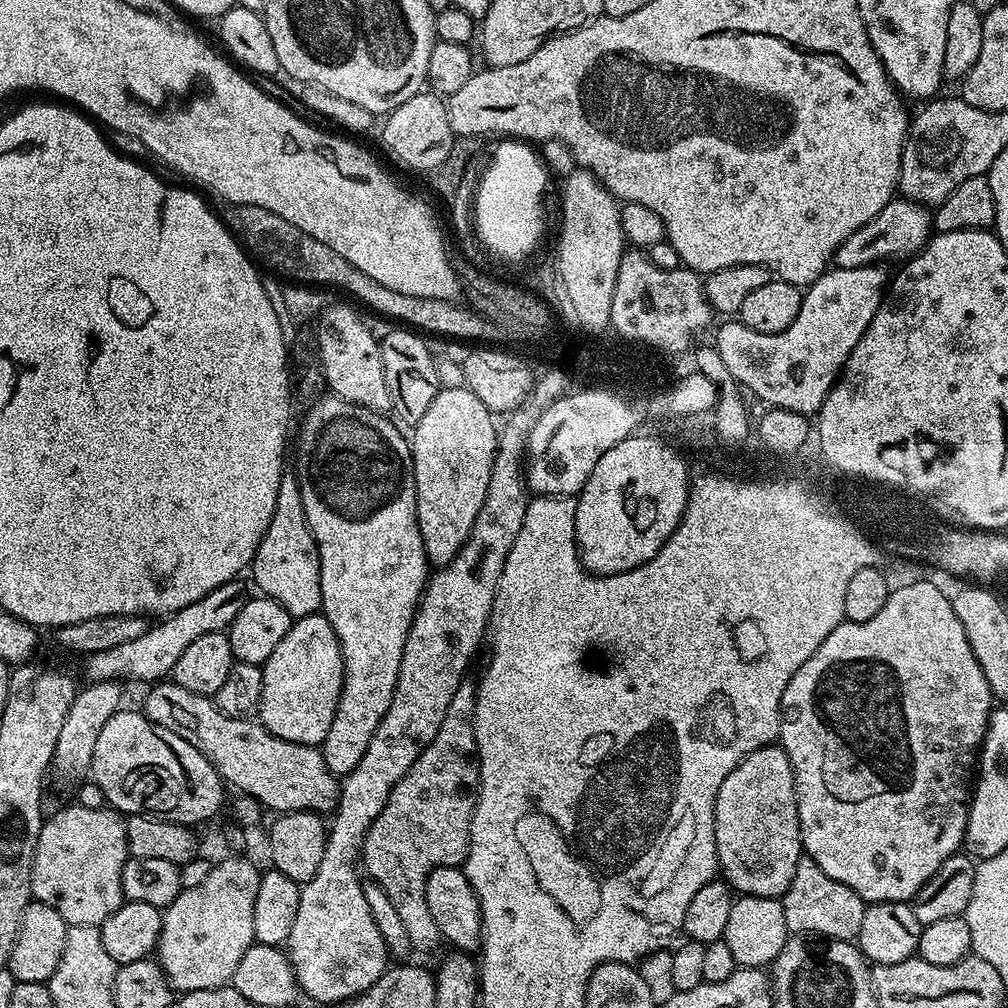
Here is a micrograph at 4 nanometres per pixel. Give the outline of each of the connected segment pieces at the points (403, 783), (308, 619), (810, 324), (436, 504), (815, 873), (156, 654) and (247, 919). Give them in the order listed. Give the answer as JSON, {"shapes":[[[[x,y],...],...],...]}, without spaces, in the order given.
{"shapes":[[[[460,683],[454,698],[450,698],[450,710],[446,710],[446,718],[442,718],[438,734],[434,734],[434,742],[422,750],[414,766],[410,766],[410,770],[394,786],[388,801],[382,806],[382,812],[372,820],[362,849],[363,871],[368,871],[370,879],[382,886],[390,902],[394,902],[417,953],[432,952],[442,944],[440,931],[438,926],[434,926],[434,917],[430,914],[430,906],[426,906],[426,878],[436,868],[463,865],[468,856],[470,822],[476,809],[476,790],[480,786],[480,762],[476,755],[476,731],[472,721],[476,709],[476,684],[468,683]]],[[[322,615],[301,616],[293,619],[290,630],[274,652],[260,669],[262,674],[262,698],[260,699],[259,723],[272,736],[282,738],[295,744],[323,745],[326,734],[330,730],[330,722],[334,722],[336,707],[344,685],[344,659],[338,638],[334,634],[334,626]]],[[[867,264],[861,268],[833,267],[822,273],[804,292],[798,318],[778,334],[762,334],[758,330],[750,330],[750,326],[740,323],[739,319],[725,319],[724,325],[715,329],[714,345],[733,381],[737,385],[740,383],[741,389],[749,388],[758,399],[765,400],[768,408],[790,410],[807,417],[819,413],[832,385],[843,372],[854,346],[858,346],[862,334],[866,334],[874,314],[880,308],[880,301],[886,295],[886,276],[884,280],[882,269],[883,267]]],[[[441,387],[439,393],[434,398],[434,402],[430,402],[430,410],[426,410],[426,414],[422,414],[422,418],[411,429],[410,447],[412,449],[412,473],[416,479],[416,521],[418,522],[418,530],[422,534],[422,542],[424,549],[428,555],[428,563],[432,566],[443,566],[452,561],[458,554],[458,550],[462,550],[462,546],[467,542],[470,530],[474,526],[474,518],[478,518],[478,510],[482,510],[482,502],[486,500],[486,486],[490,486],[490,474],[494,466],[494,458],[496,457],[496,442],[498,439],[498,424],[495,424],[493,413],[489,412],[486,405],[478,402],[478,398],[466,387],[446,388]]],[[[807,854],[801,855],[794,878],[790,878],[790,886],[782,897],[786,910],[786,926],[789,933],[807,934],[812,938],[826,940],[855,941],[862,930],[862,914],[866,902],[850,886],[842,886],[842,882],[834,882],[818,862],[814,862]]],[[[237,578],[218,586],[218,590],[210,590],[206,598],[198,598],[198,602],[190,602],[182,610],[171,613],[159,622],[153,623],[134,642],[122,642],[120,646],[114,646],[112,650],[93,652],[87,657],[84,664],[84,672],[89,681],[115,680],[120,676],[133,676],[136,680],[148,680],[147,682],[160,682],[171,673],[172,668],[182,658],[186,646],[194,642],[202,634],[214,634],[227,630],[232,625],[232,620],[238,618],[238,610],[242,610],[246,599],[243,579]]],[[[232,856],[229,860],[213,863],[206,882],[185,888],[174,898],[174,902],[163,909],[164,921],[158,945],[158,963],[168,976],[168,983],[177,993],[194,990],[223,988],[232,979],[238,962],[254,943],[254,894],[258,894],[258,882],[262,875],[248,860]]]]}

